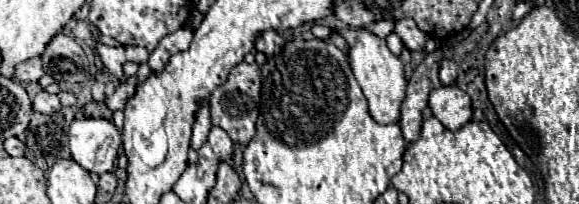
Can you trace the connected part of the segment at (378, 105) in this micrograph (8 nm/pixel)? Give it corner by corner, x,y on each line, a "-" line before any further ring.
341,29
339,33
349,43
351,69
353,69
353,75
355,75
359,87
363,89
363,95
367,97
369,115
379,125
399,123
399,119
401,119
401,103
405,99
405,89
407,89
407,81
405,81
401,59
387,49
385,39
379,39
377,35
371,35
371,31
367,31
367,29
361,29
361,31

